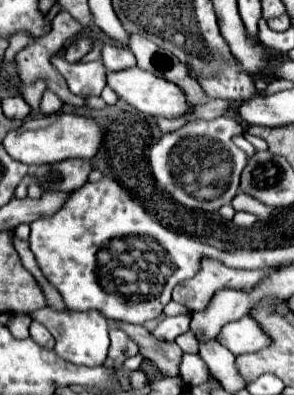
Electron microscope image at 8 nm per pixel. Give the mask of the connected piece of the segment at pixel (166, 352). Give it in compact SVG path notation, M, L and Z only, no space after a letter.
M120 322L118 328L122 328L140 346L140 354L146 360L156 364L156 368L160 368L164 374L178 376L178 364L180 364L180 358L182 358L182 350L176 342L158 340L144 326Z

